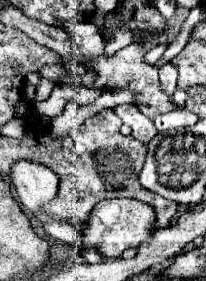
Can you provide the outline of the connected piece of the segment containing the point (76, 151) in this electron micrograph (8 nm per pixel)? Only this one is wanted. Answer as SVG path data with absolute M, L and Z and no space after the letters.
M103 109L89 117L79 129L73 129L65 137L53 137L43 127L37 131L27 131L23 139L23 157L33 163L47 165L59 177L59 195L49 203L49 215L67 219L67 221L87 221L91 209L99 199L113 197L133 197L143 203L149 203L157 211L157 225L167 227L177 211L177 203L167 201L165 197L145 191L139 183L139 173L145 163L147 145L139 143L133 137L123 137L119 133L121 119L113 109Z

